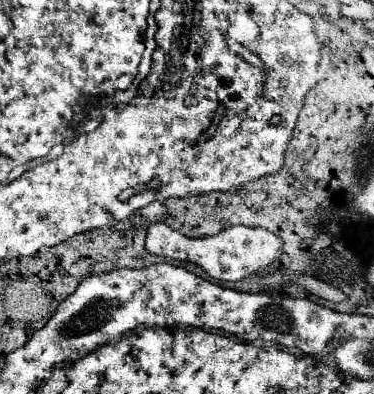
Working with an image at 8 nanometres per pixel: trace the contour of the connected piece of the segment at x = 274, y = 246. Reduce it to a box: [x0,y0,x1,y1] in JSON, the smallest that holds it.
[145,220,283,280]

